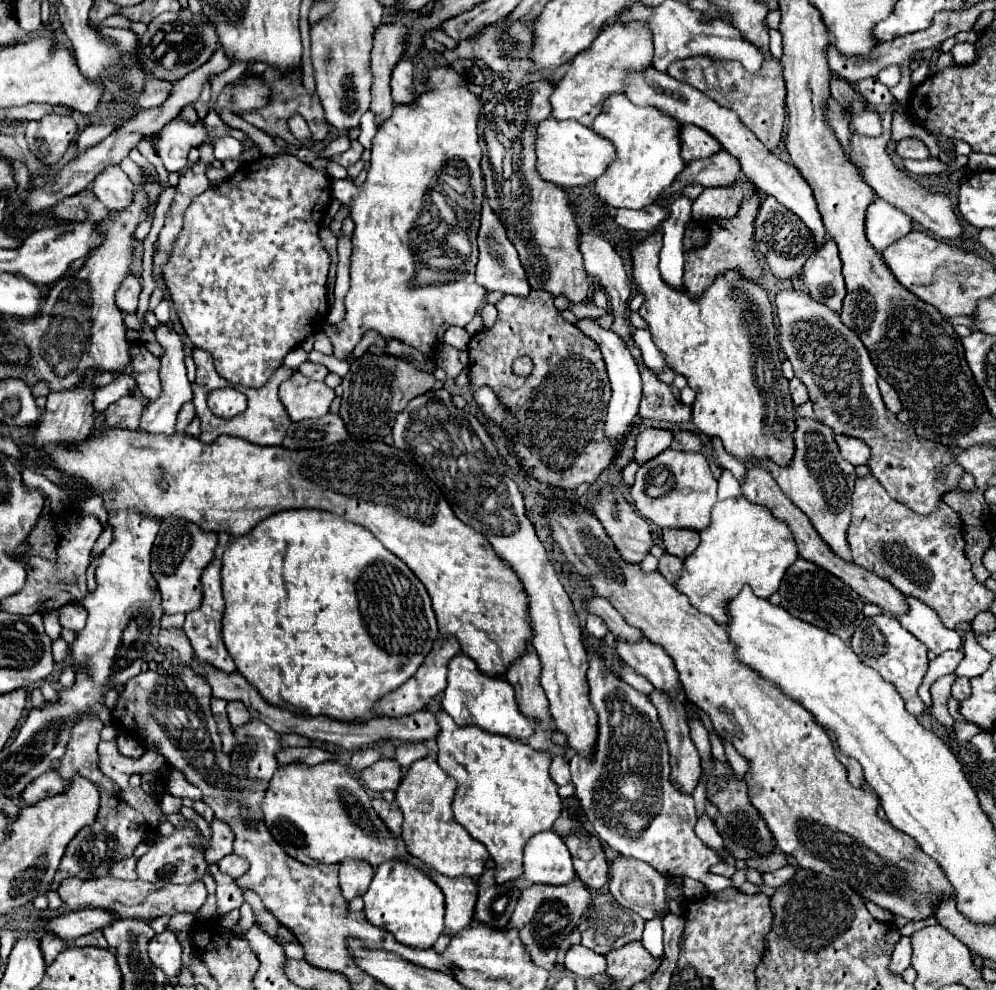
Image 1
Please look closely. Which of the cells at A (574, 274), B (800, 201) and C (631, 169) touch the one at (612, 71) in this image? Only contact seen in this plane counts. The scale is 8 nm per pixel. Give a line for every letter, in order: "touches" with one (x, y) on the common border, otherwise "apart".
A: touches (549, 100)
B: touches (635, 75)
C: touches (603, 103)

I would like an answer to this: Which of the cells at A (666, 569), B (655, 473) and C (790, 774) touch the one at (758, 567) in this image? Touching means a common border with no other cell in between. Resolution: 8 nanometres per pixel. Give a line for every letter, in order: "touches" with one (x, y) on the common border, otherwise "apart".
A: touches (681, 571)
B: touches (710, 517)
C: touches (695, 607)

